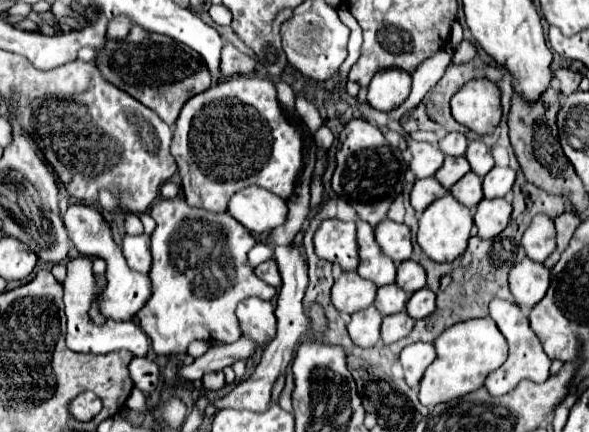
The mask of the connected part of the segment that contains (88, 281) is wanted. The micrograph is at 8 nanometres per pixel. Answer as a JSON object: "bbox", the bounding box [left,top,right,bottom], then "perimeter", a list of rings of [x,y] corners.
{"bbox":[63,257,149,357],"perimeter":[[[77,257],[67,263],[67,277],[63,281],[63,293],[65,293],[65,315],[67,315],[67,347],[77,353],[111,353],[119,349],[127,349],[137,357],[145,357],[149,349],[149,339],[141,331],[141,327],[135,321],[115,321],[107,319],[103,325],[95,325],[89,317],[89,309],[93,301],[99,299],[103,293],[97,285],[97,279],[91,271],[91,259],[89,257]]]}

